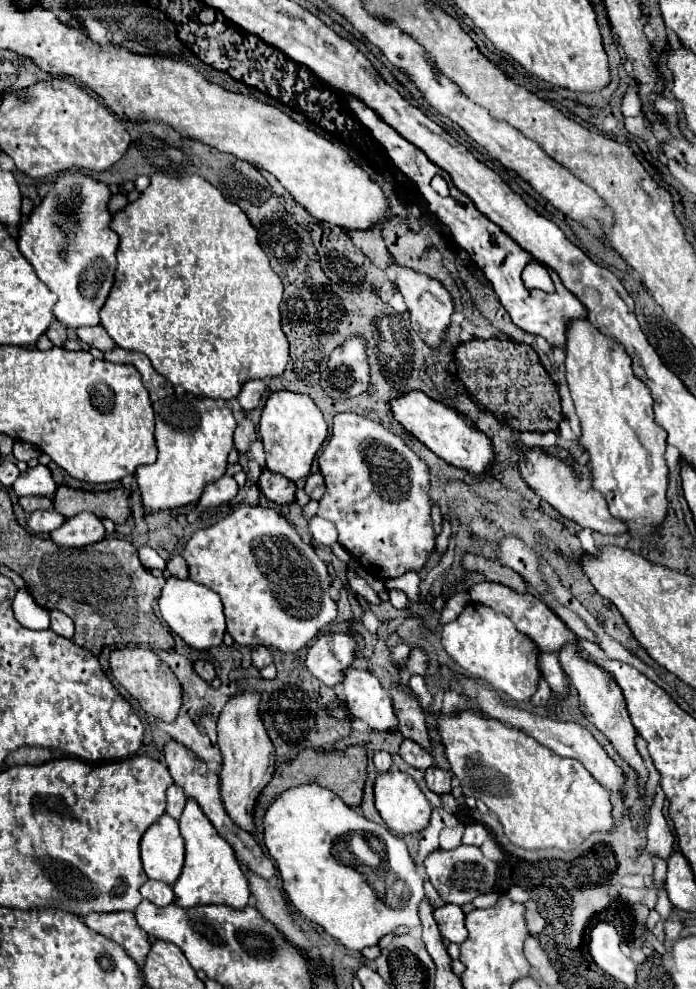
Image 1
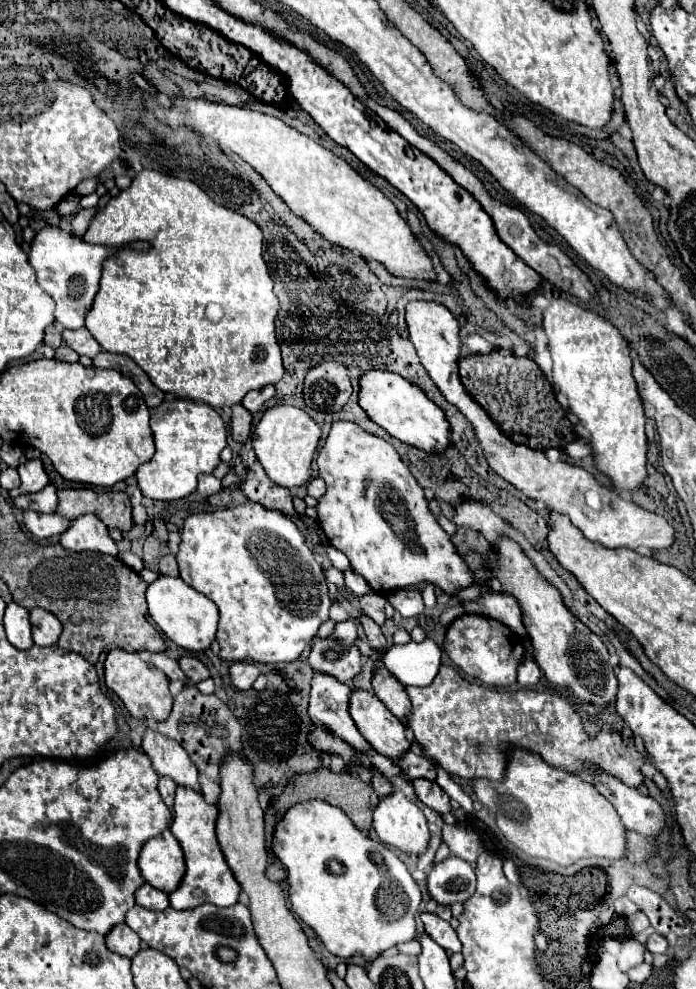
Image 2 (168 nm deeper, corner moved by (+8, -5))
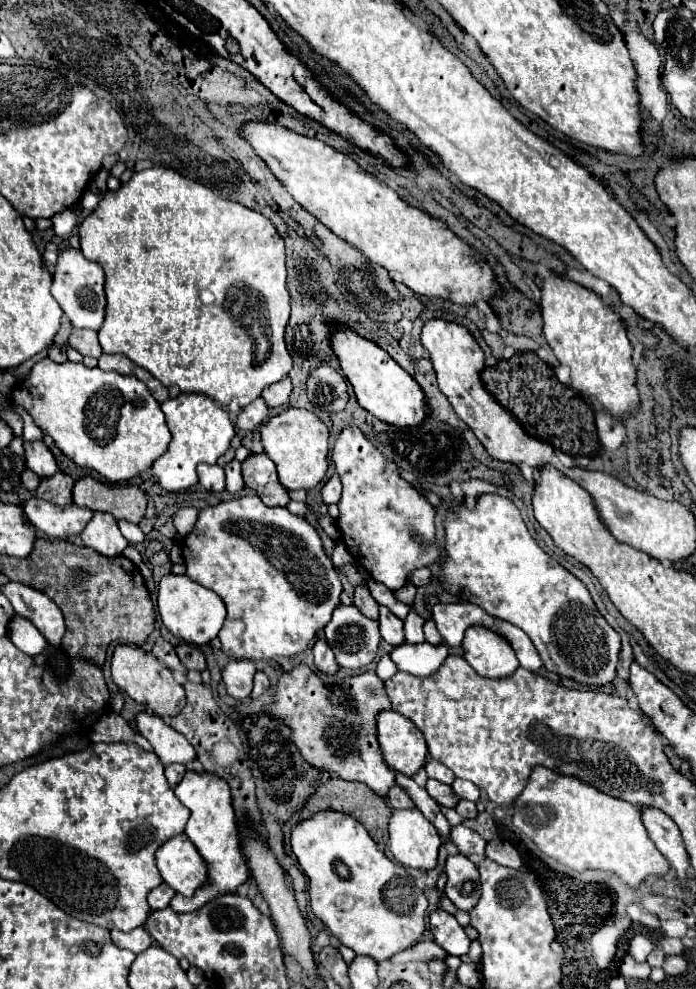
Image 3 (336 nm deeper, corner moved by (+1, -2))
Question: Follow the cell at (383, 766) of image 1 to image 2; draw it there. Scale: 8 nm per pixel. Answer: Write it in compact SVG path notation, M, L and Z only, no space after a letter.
M374 773L374 777L372 777L372 787L374 787L374 791L378 793L378 797L384 797L384 795L388 795L388 793L392 793L392 785L388 783L388 779L386 777L382 777L382 773Z

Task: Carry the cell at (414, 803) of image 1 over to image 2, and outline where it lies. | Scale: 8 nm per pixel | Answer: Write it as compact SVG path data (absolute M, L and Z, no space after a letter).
M400 791L378 799L374 809L374 829L384 845L398 847L410 855L422 853L430 839L422 809Z

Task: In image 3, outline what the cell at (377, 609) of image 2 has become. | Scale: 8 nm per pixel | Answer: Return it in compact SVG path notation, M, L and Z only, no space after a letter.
M381 606L379 610L379 630L383 640L387 640L391 646L405 644L405 632L403 632L403 620L399 620L389 608Z

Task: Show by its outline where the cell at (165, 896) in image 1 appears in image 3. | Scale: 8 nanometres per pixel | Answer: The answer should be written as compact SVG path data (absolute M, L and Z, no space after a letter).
M163 882L163 884L159 884L157 888L151 890L151 894L147 896L147 902L149 902L151 910L161 910L161 908L169 906L173 896L175 896L175 890Z

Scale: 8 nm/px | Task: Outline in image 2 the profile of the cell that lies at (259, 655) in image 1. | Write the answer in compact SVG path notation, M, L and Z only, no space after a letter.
M238 661L238 663L234 663L230 667L230 677L234 681L234 687L238 687L242 691L250 689L258 675L260 675L258 667L254 663L250 663L250 661Z

